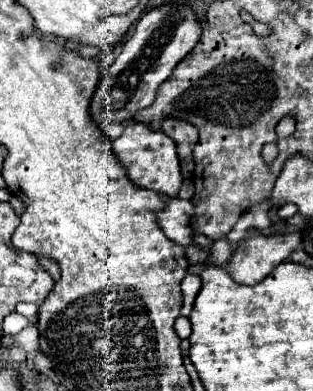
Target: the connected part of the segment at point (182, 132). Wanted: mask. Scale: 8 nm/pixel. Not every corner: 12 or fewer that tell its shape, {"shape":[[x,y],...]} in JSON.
{"shape":[[166,117],[160,127],[176,141],[184,177],[194,171],[192,149],[198,129]]}

